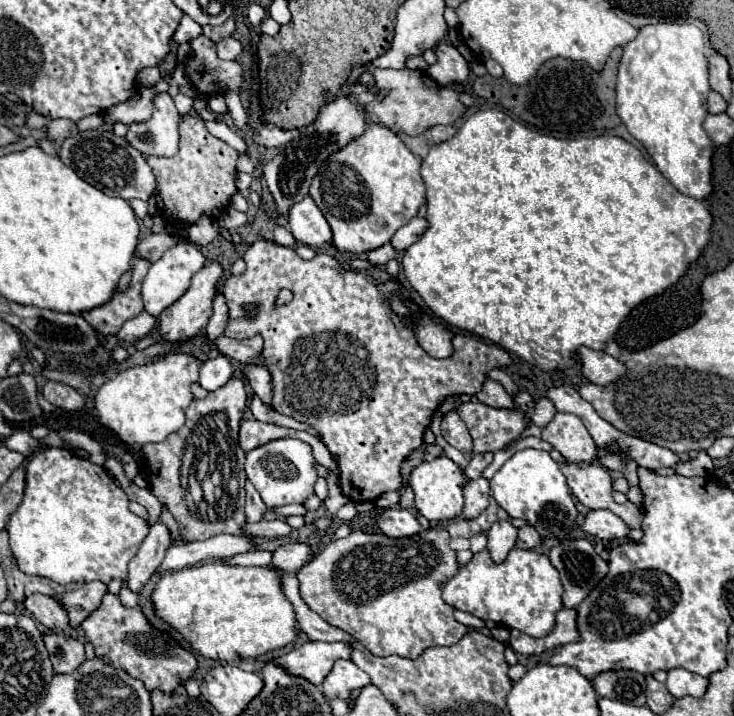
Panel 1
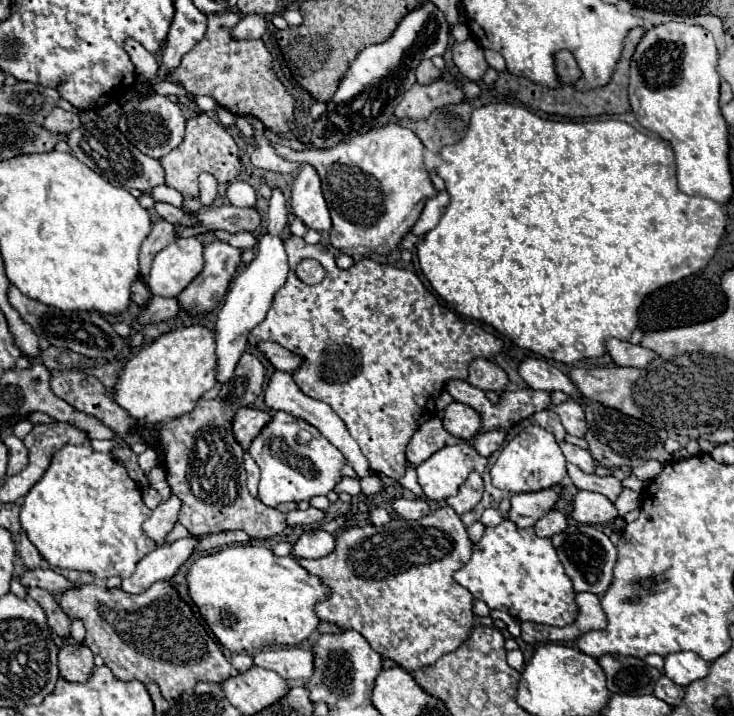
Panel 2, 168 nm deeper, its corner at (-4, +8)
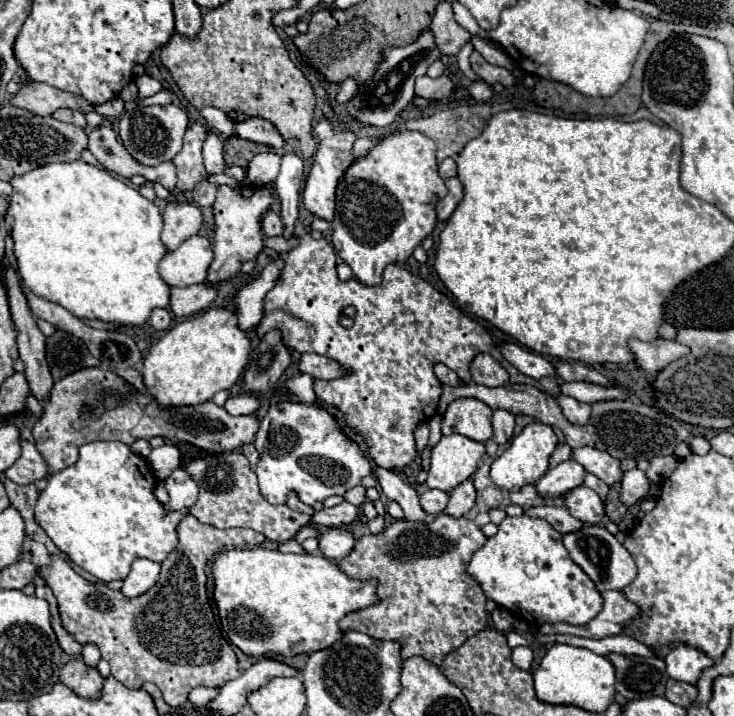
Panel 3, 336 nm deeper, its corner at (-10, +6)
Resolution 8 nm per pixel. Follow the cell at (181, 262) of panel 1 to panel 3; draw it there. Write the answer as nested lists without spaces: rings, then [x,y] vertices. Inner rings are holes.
[[[194,235],[186,239],[178,249],[166,253],[166,257],[158,265],[158,273],[170,287],[198,285],[206,279],[210,263],[210,241],[202,235]]]

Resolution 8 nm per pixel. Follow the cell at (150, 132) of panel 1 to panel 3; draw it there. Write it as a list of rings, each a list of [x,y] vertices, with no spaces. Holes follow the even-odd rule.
[[[140,105],[120,117],[120,139],[130,155],[142,165],[160,165],[172,161],[182,149],[182,137],[188,129],[188,115],[178,105]]]

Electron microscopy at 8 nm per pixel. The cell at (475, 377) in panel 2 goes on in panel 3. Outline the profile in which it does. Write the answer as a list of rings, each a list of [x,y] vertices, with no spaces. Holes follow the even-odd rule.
[[[480,353],[474,357],[472,365],[472,381],[478,385],[486,385],[486,387],[502,387],[508,383],[508,373],[506,369],[490,355]]]

